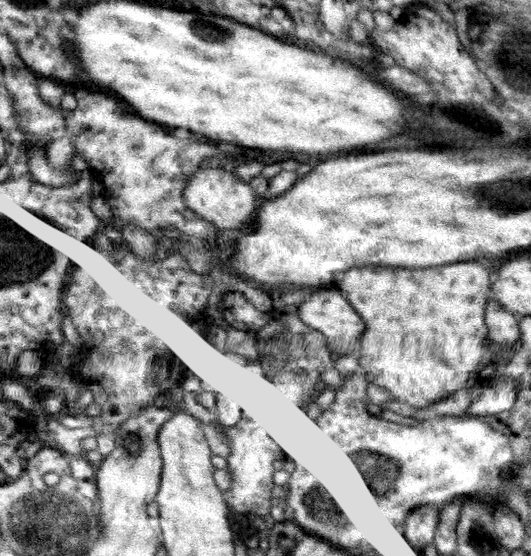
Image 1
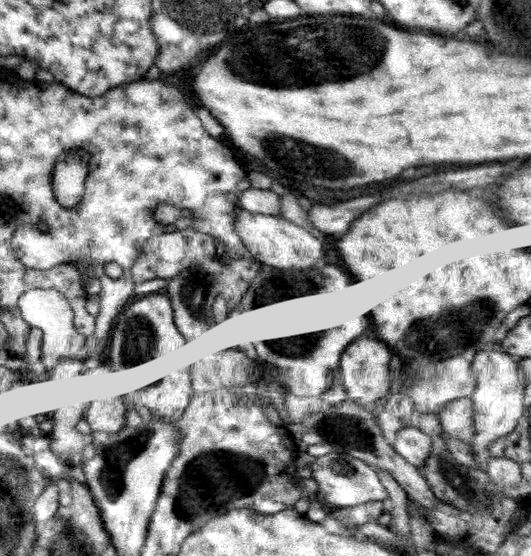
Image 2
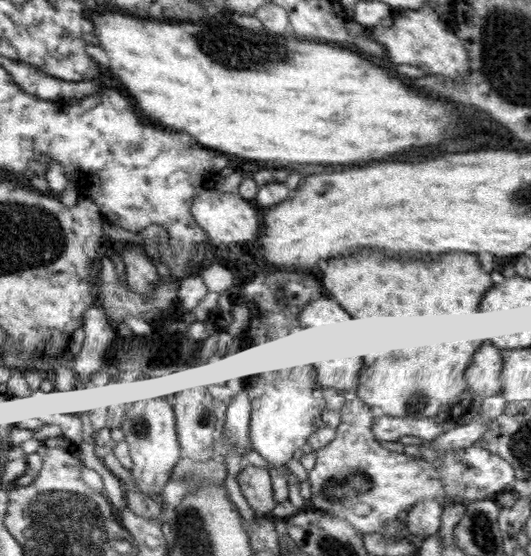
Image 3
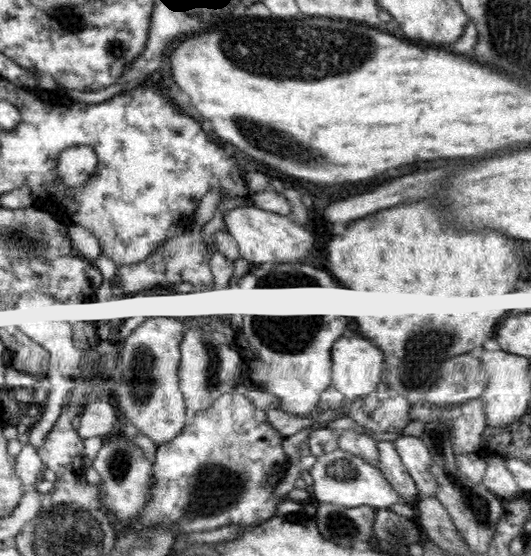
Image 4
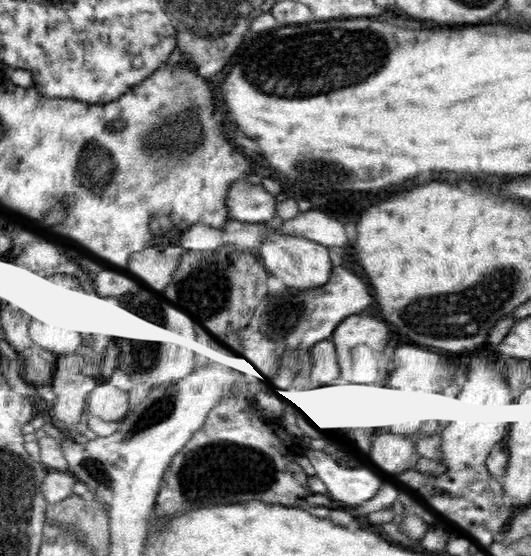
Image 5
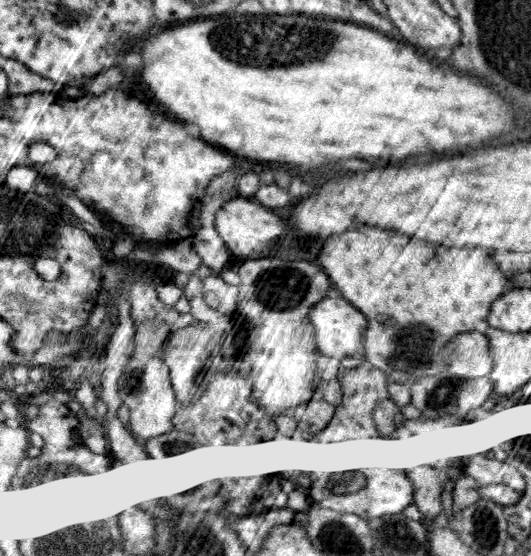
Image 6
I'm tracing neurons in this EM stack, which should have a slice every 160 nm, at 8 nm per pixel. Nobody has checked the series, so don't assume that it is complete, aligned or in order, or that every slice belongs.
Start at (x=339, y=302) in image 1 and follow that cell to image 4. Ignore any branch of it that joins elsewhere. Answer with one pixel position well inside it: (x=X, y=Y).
(x=358, y=365)

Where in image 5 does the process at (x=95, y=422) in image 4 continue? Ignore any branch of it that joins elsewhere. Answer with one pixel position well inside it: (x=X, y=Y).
(x=107, y=404)

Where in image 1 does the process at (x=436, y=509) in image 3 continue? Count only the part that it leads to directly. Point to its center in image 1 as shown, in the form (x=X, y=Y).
(x=420, y=529)

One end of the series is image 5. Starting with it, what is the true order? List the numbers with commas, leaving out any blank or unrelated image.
5, 2, 4, 6, 3, 1

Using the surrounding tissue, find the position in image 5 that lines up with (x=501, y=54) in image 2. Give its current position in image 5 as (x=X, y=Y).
(x=510, y=52)

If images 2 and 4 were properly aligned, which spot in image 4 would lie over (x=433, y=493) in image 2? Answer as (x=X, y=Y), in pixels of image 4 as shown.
(x=431, y=490)

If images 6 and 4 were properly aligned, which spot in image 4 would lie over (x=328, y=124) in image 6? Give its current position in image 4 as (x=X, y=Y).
(x=331, y=133)

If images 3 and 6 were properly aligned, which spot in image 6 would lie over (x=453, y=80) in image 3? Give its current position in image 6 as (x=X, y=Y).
(x=450, y=63)

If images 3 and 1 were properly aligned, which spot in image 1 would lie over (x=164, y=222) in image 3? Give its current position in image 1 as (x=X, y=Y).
(x=172, y=221)

